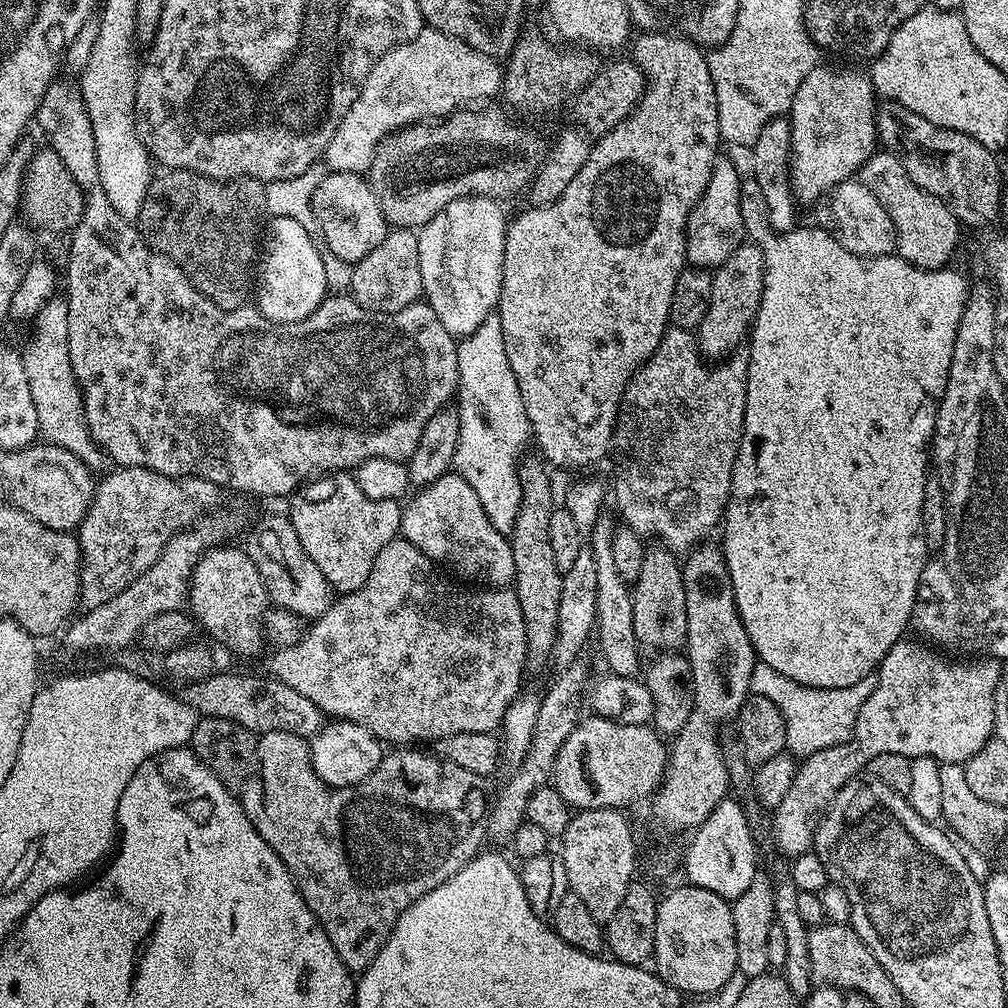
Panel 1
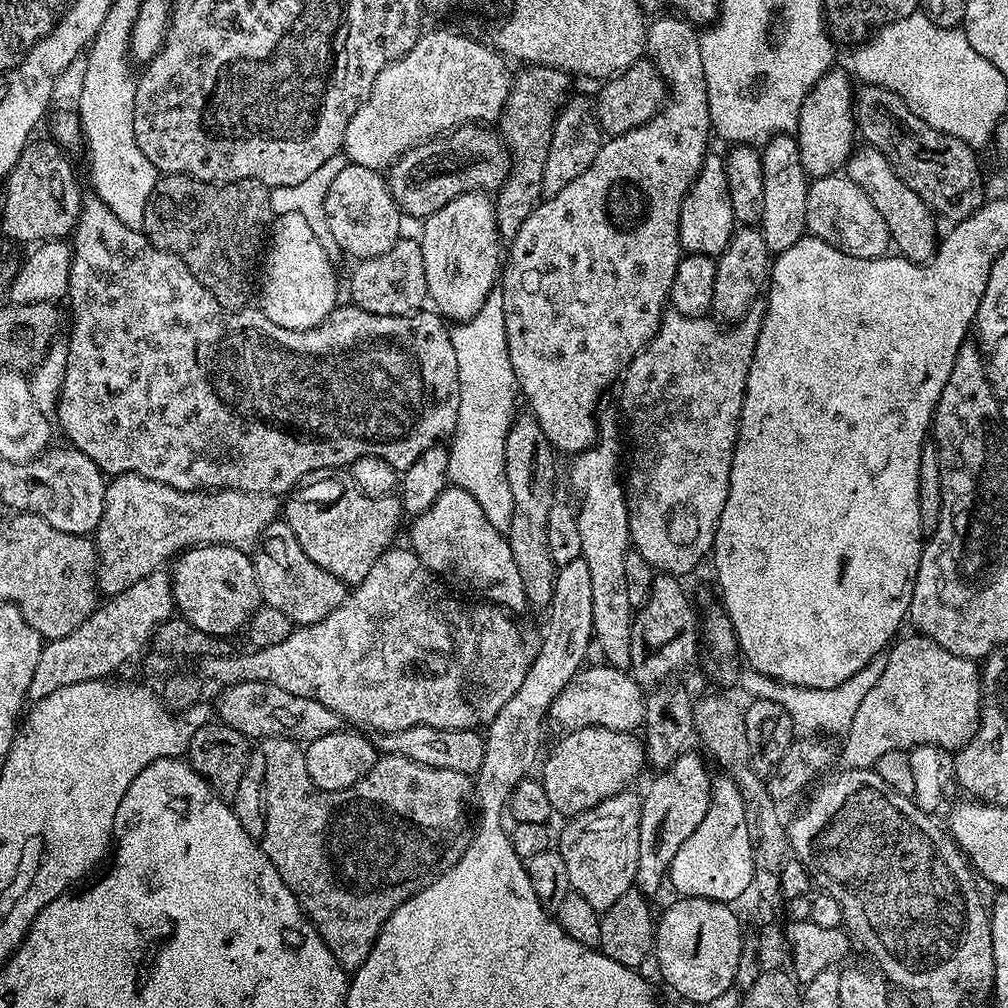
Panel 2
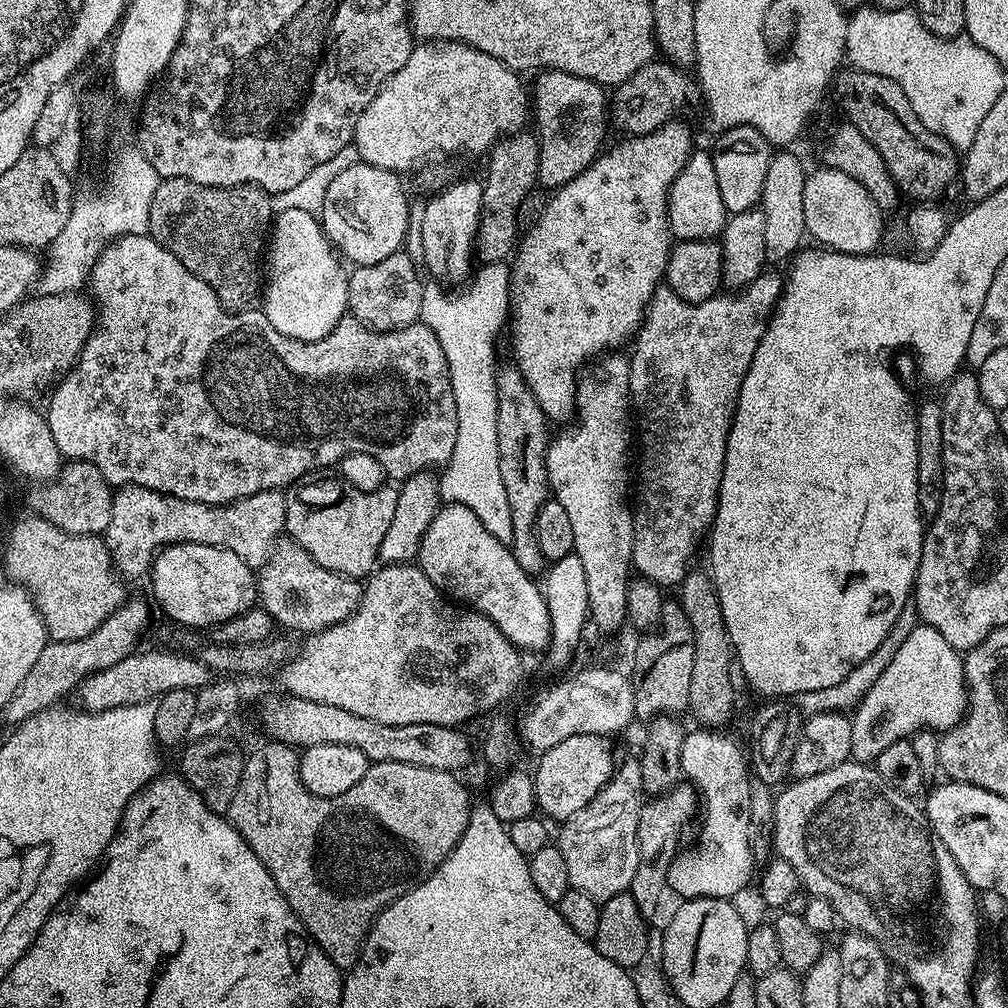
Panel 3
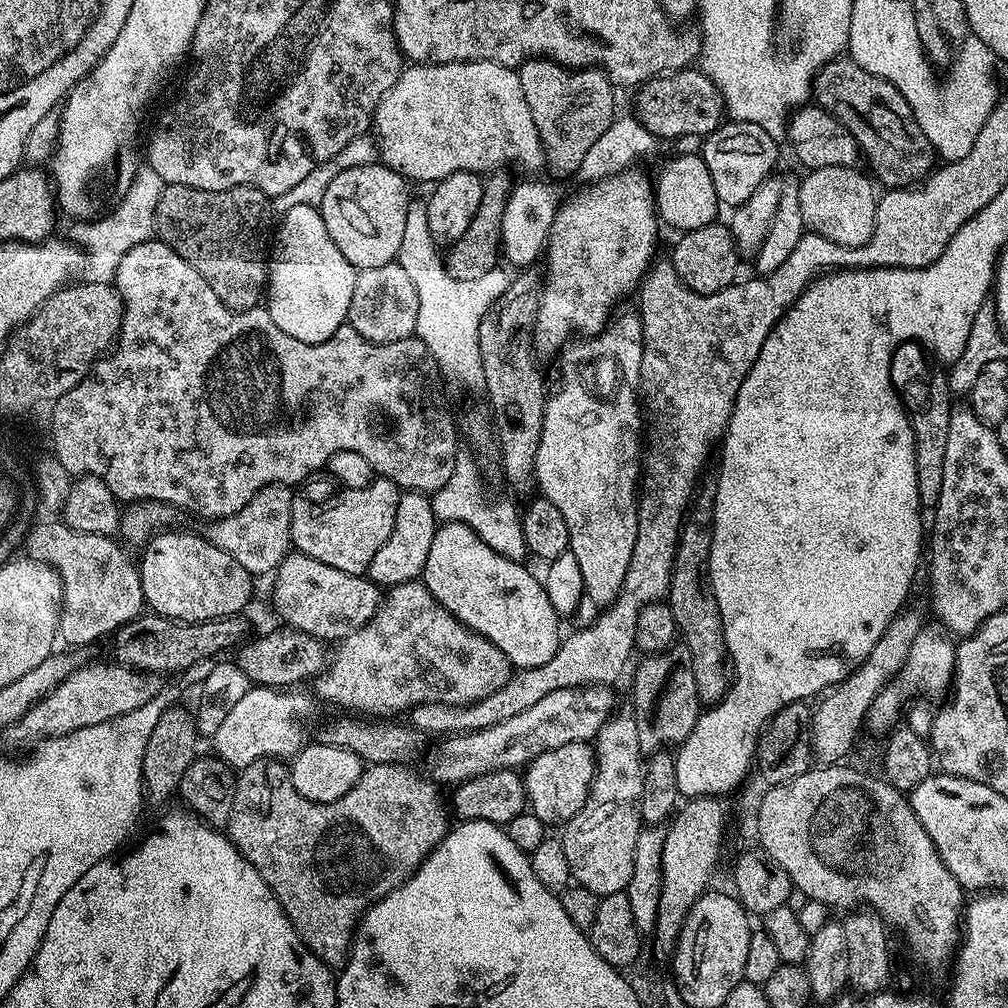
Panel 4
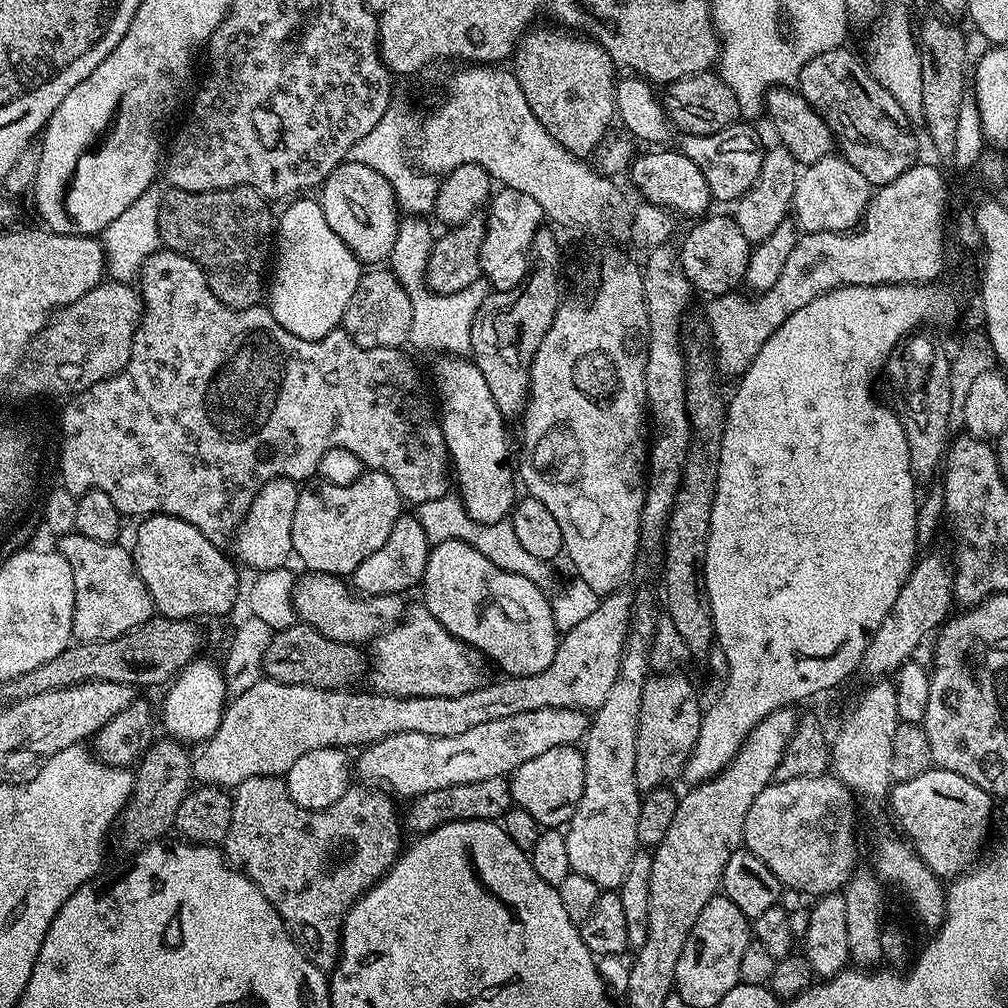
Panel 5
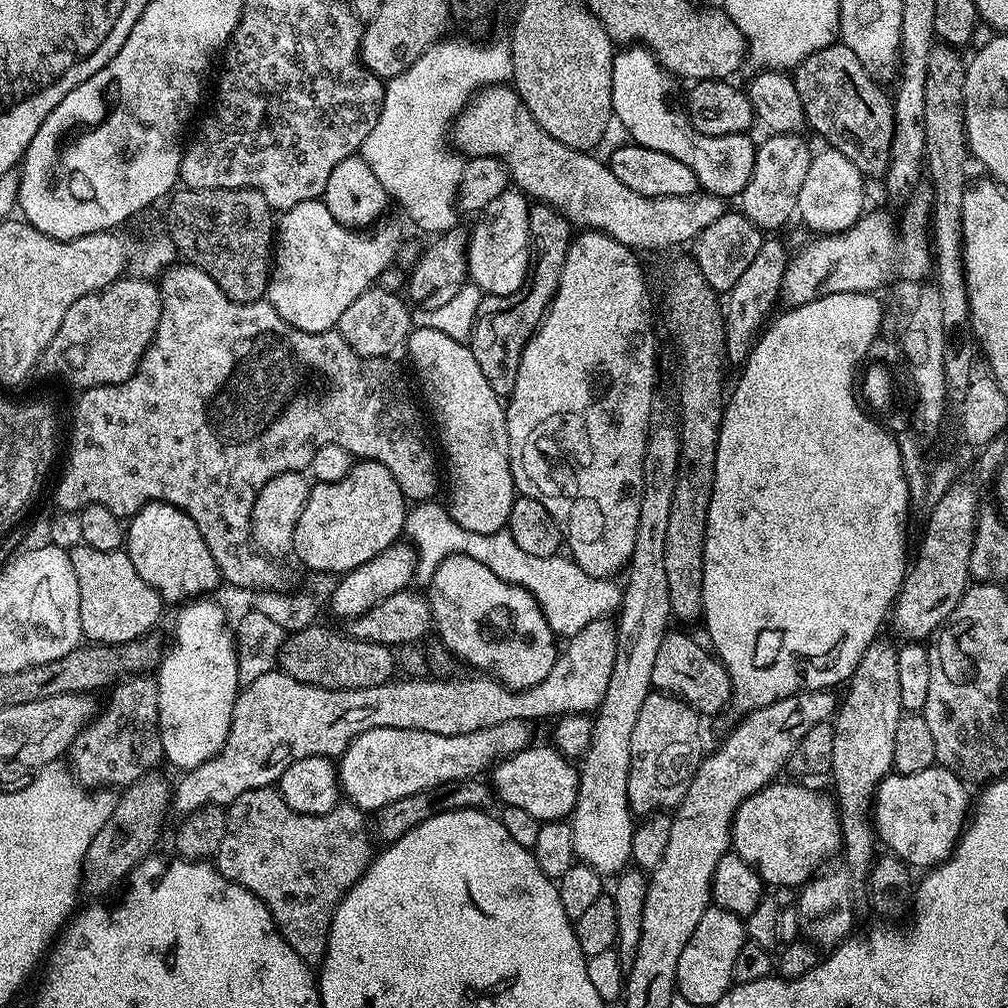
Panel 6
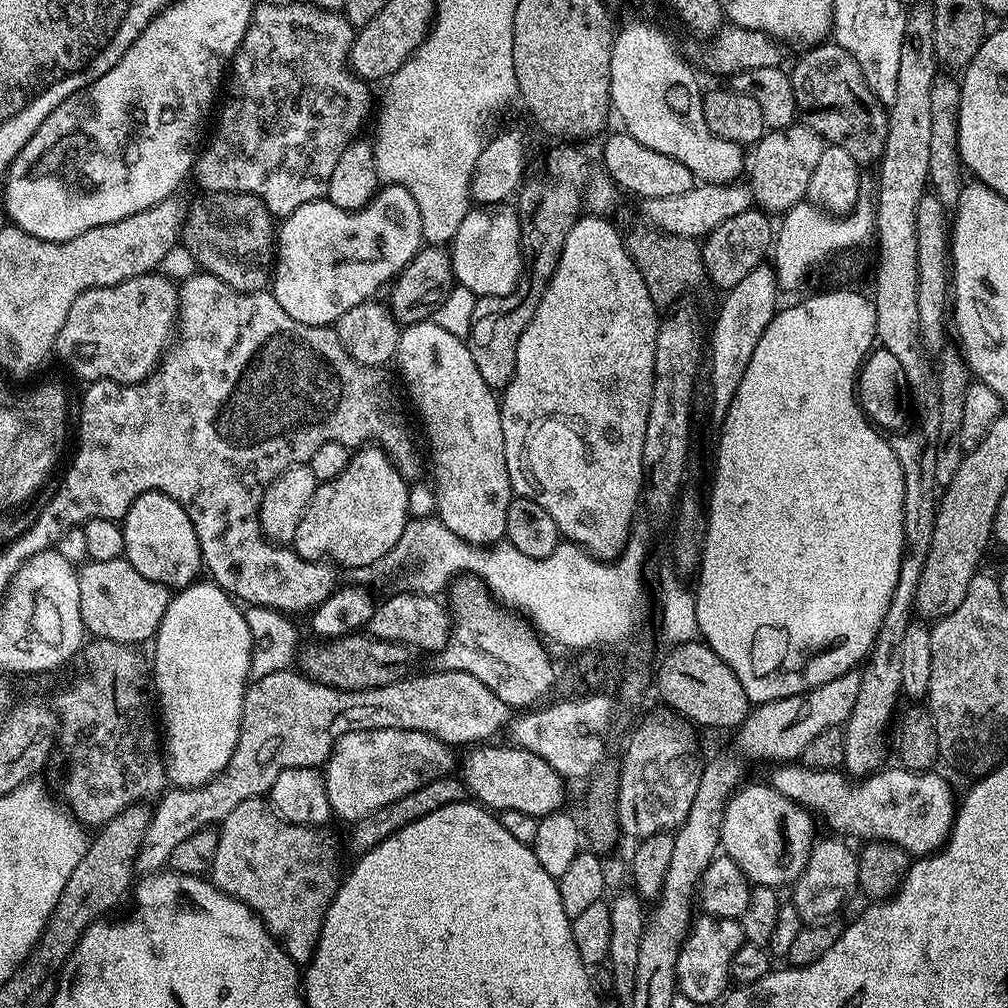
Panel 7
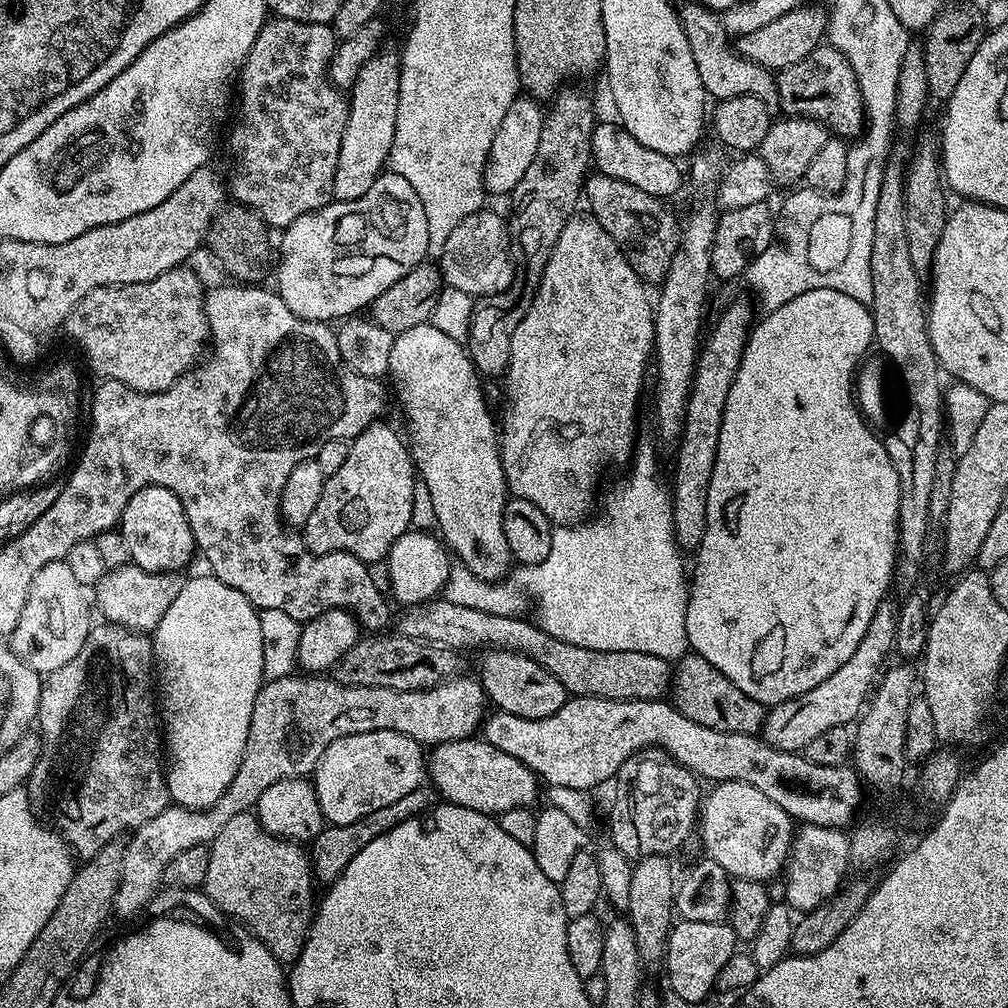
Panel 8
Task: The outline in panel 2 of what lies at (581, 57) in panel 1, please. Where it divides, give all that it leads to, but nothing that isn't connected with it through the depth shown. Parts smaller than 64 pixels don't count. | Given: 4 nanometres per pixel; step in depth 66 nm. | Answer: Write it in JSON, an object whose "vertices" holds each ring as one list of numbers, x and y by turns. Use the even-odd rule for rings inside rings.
{"vertices":[[534,64,521,67,519,70,520,73,515,73,512,76,512,88,508,91,504,111,501,112,498,121,499,135,504,141,504,147,508,149,509,156,512,157,510,174,494,196,496,225,501,237,508,242,512,241,514,234,518,234,518,230,522,230,522,222,526,222,526,218,530,218,530,214,542,199,542,170,546,166,546,154,550,150,552,127,557,114,560,113,560,109,564,107,570,96,570,91,568,92,568,79,570,79,570,76,563,69,544,68,541,64]]}

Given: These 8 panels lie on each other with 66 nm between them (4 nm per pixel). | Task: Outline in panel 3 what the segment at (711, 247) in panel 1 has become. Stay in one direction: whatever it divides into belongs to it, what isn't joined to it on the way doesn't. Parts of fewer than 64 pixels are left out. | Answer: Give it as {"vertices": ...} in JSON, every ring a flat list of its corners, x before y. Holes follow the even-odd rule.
{"vertices":[[693,151,686,166,674,178,668,195,668,224,677,241,711,240,723,233,730,213,722,202,722,193,718,190,718,174,714,172,712,152]]}

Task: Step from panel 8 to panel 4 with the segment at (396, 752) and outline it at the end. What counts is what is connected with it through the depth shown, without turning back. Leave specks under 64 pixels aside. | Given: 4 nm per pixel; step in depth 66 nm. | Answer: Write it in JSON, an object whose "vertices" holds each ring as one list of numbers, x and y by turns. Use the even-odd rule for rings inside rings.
{"vertices":[[603,684,554,690,554,694,546,694,546,698,534,702,530,710,514,714,514,718,500,720,494,726,486,726,477,732,465,732,441,739,437,743,440,745,432,752,431,779,440,786,455,786,469,776,527,766,534,758,538,758,538,754,546,754,546,750,558,750,558,746,566,746,566,742,595,741,598,730,617,707,616,696,612,691,611,687]]}

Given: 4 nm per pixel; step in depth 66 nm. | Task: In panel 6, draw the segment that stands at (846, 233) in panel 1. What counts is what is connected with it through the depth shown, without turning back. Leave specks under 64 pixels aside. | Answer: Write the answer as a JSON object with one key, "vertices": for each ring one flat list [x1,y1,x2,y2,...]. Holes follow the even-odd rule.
{"vertices":[[825,147,824,152,817,151,810,162,810,170,806,174,806,179,802,181,802,191,798,194,798,206,796,207,799,219,804,219,804,224,808,228,813,228,816,234,831,234,833,232,844,232,850,226,854,226,860,221,861,216,866,211,864,205,864,184,866,177,838,150]]}

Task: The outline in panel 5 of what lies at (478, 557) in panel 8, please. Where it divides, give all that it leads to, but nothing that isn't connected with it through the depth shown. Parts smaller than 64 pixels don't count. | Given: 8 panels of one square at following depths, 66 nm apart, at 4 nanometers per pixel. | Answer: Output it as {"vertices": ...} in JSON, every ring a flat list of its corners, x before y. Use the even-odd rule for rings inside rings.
{"vertices":[[454,354,443,355,437,360,434,382,438,392,438,419,454,478,458,480,461,504,472,520,480,524,496,524,511,513,516,501,514,472,506,466,508,442,505,417,494,403,486,378,473,361]]}

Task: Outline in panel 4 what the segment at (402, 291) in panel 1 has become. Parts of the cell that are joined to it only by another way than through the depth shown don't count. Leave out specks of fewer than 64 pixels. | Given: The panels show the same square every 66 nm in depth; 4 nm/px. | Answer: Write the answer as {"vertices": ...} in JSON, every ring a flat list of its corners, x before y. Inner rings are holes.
{"vertices":[[393,262,386,266,370,266,357,271,347,323,358,330,362,338,375,344,398,342,415,333,417,322,418,293,402,266]]}

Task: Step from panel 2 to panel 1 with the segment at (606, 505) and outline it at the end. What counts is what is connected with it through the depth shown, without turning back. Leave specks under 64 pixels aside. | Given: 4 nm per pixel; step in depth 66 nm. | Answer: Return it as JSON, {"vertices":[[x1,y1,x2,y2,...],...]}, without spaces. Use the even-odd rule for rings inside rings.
{"vertices":[[607,518,596,521,596,527,590,533,590,547,594,554,594,566,598,573,598,602,596,603,595,639,600,639,600,656,609,673,614,676,636,676,640,668,642,649,636,643,634,634,634,606,632,605,632,589,618,574,614,562,614,546,612,534,614,524]]}

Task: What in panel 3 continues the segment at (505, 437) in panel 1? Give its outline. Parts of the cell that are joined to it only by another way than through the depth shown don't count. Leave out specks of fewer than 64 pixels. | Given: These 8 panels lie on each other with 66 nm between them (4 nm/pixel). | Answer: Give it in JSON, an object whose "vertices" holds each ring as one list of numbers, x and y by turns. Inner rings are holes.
{"vertices":[[432,286,425,287,422,298,420,320,434,330,438,342,442,342,442,352,446,354,450,382,454,390,454,406,458,414,458,438,454,442,454,454,450,454,447,464,439,473,440,499,449,504,464,504,494,534,494,538,508,542,512,538,510,522,510,502,506,502,506,486,502,486,502,470,498,470,498,390,496,389,496,344,500,327,505,327,510,310,504,307,504,288,476,288,472,296,457,291,454,296,443,296]]}

